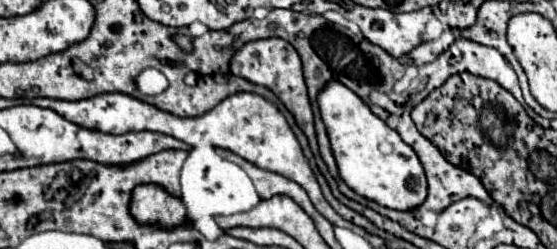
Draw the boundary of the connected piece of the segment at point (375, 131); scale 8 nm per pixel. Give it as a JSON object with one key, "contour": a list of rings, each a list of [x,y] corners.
{"contour":[[[327,81],[317,95],[317,103],[339,175],[355,193],[397,211],[407,211],[425,201],[427,179],[415,151],[403,143],[397,131],[373,115],[349,87],[339,81]]]}

